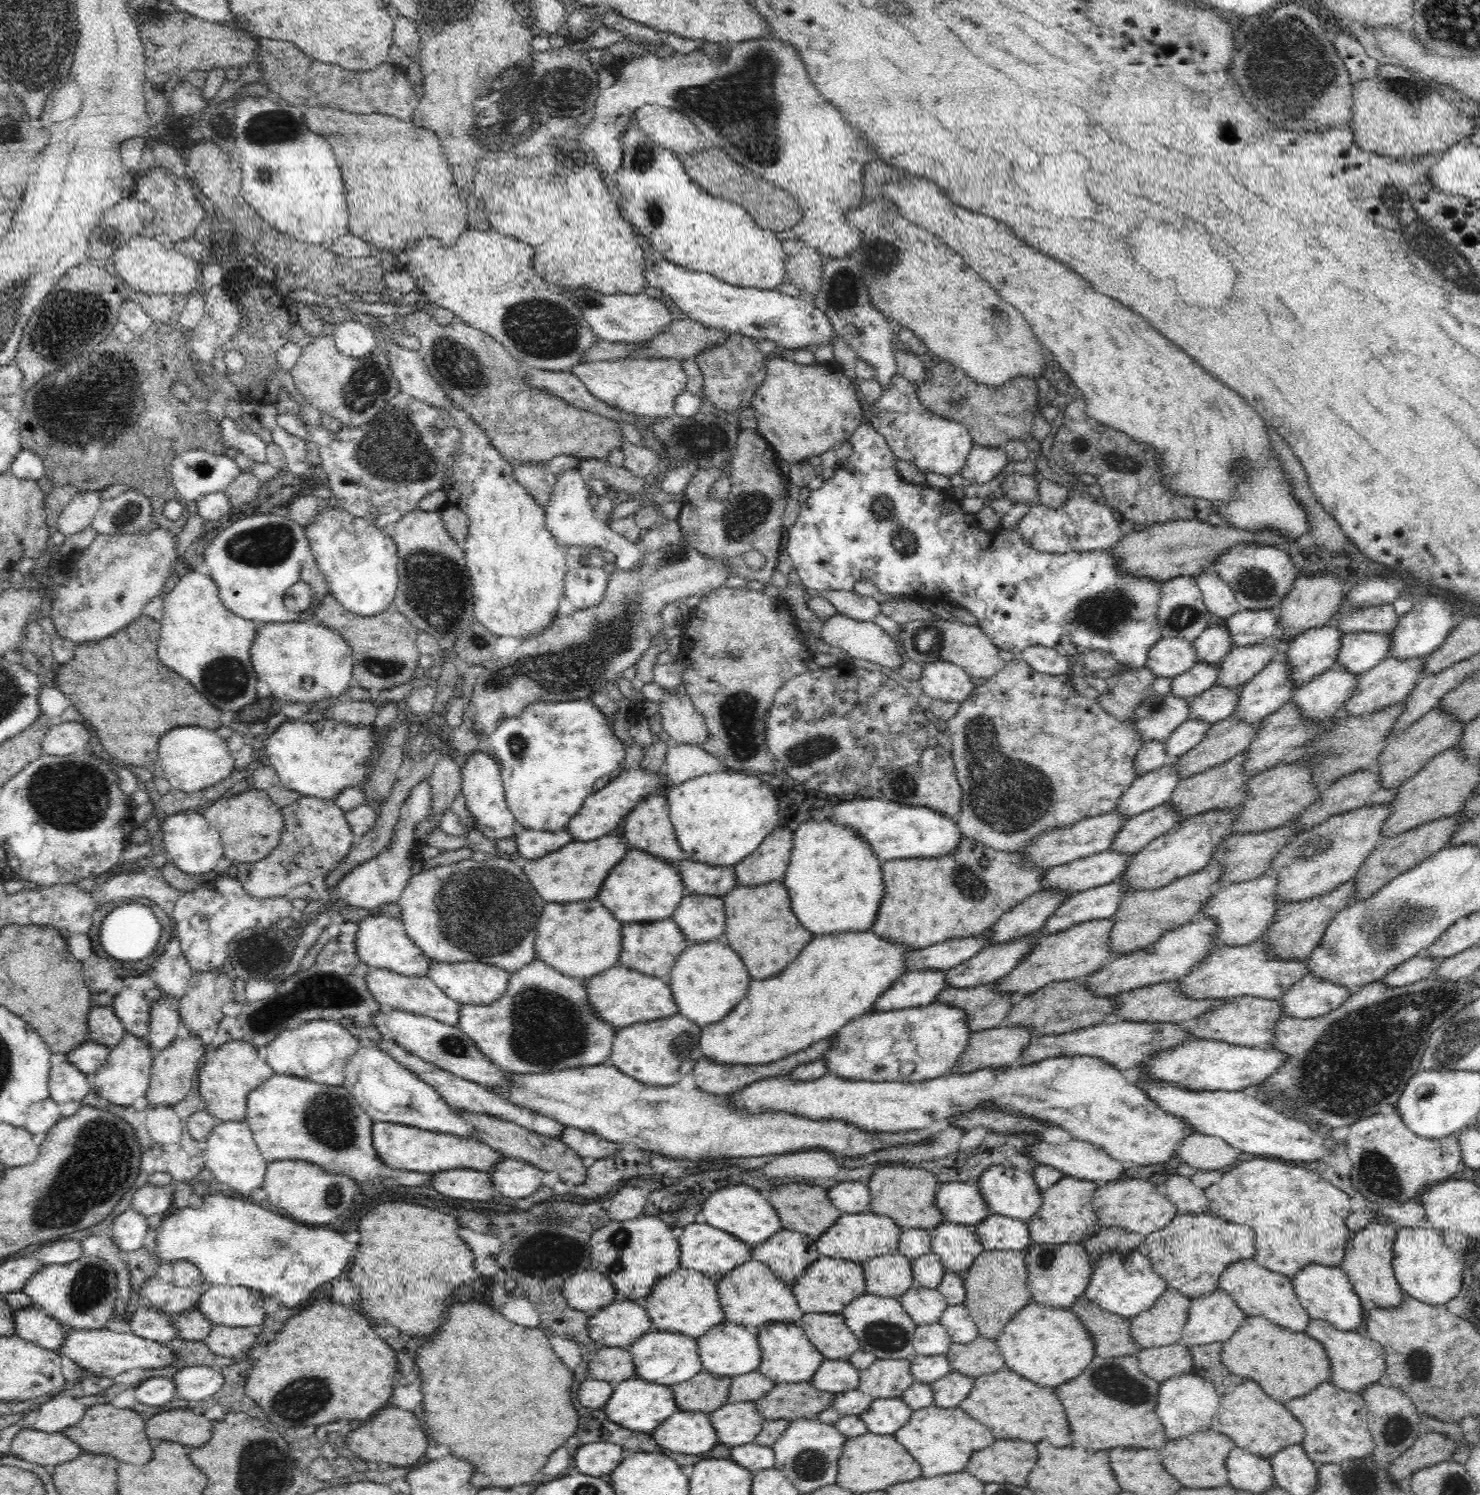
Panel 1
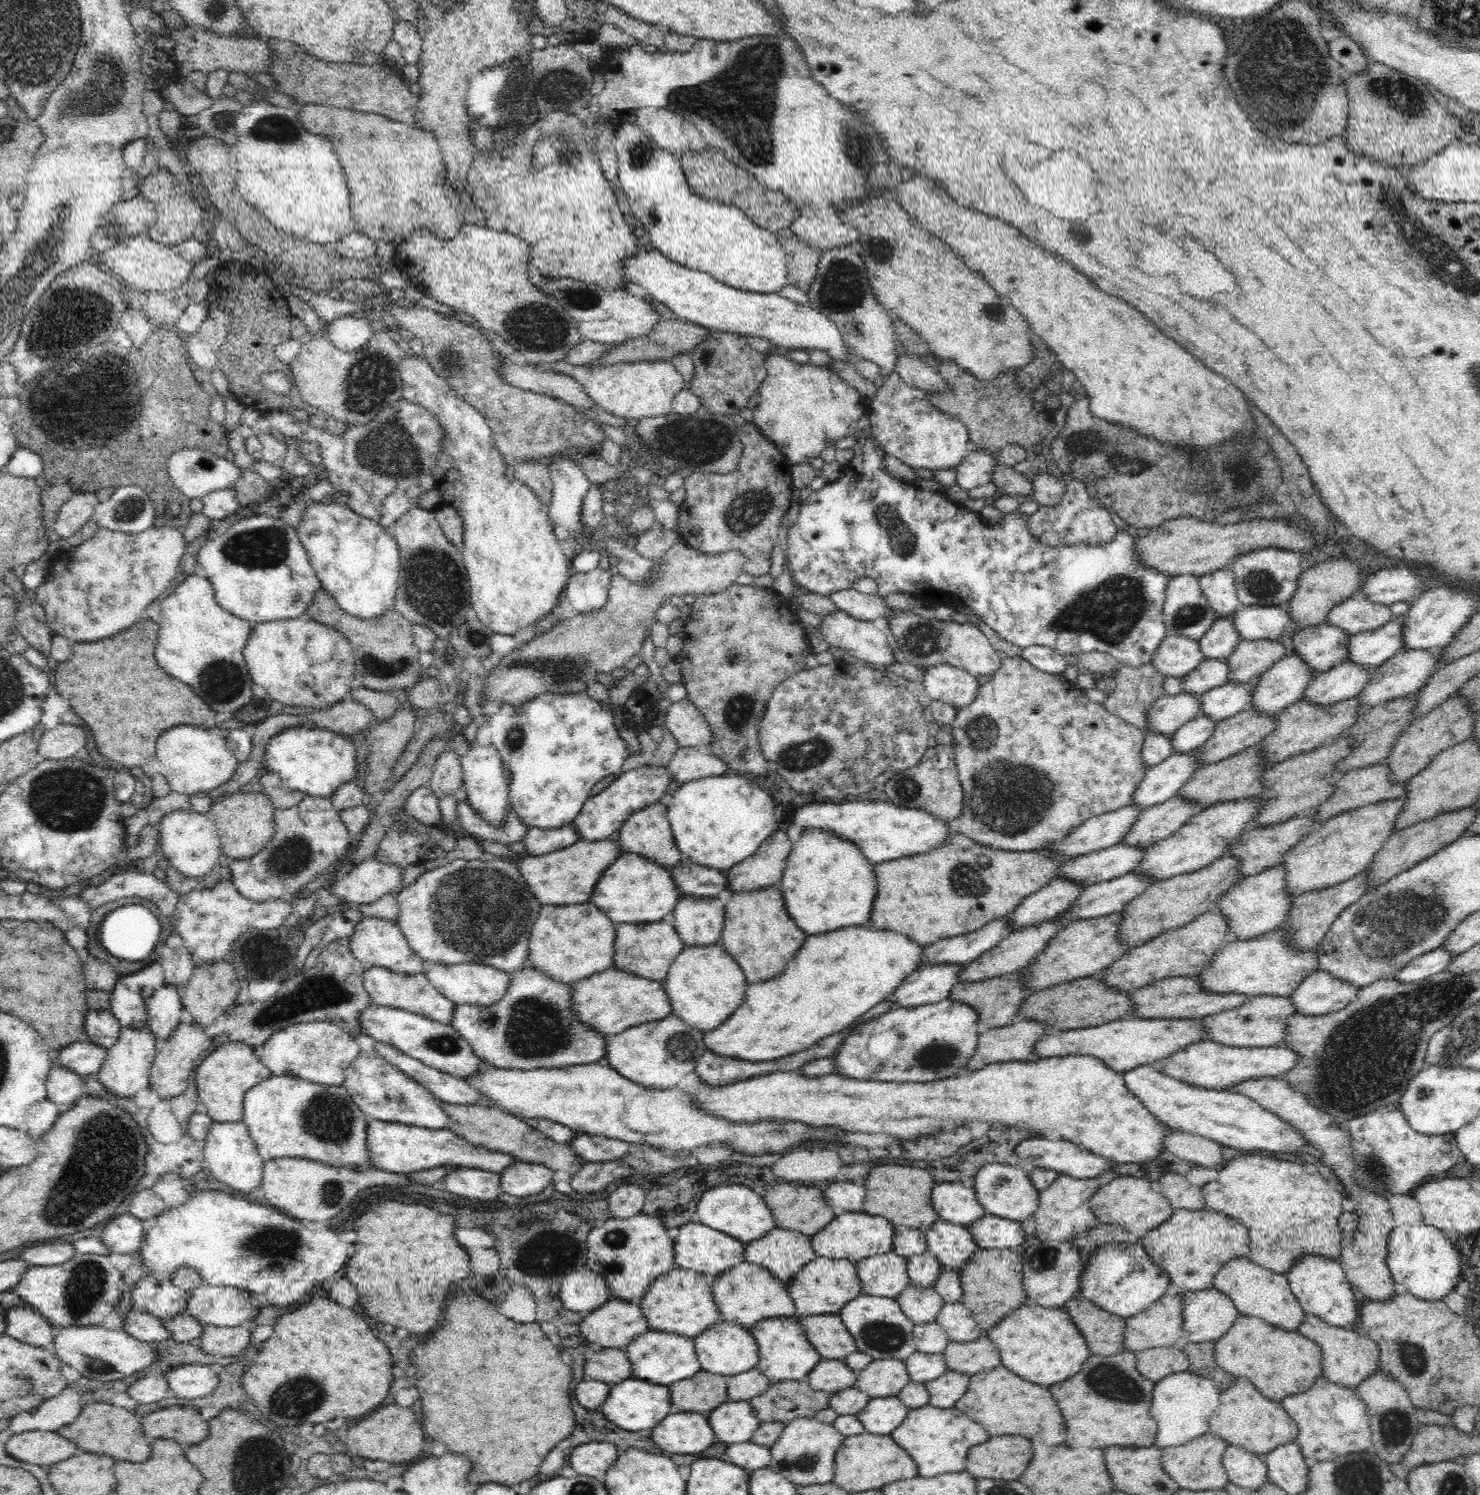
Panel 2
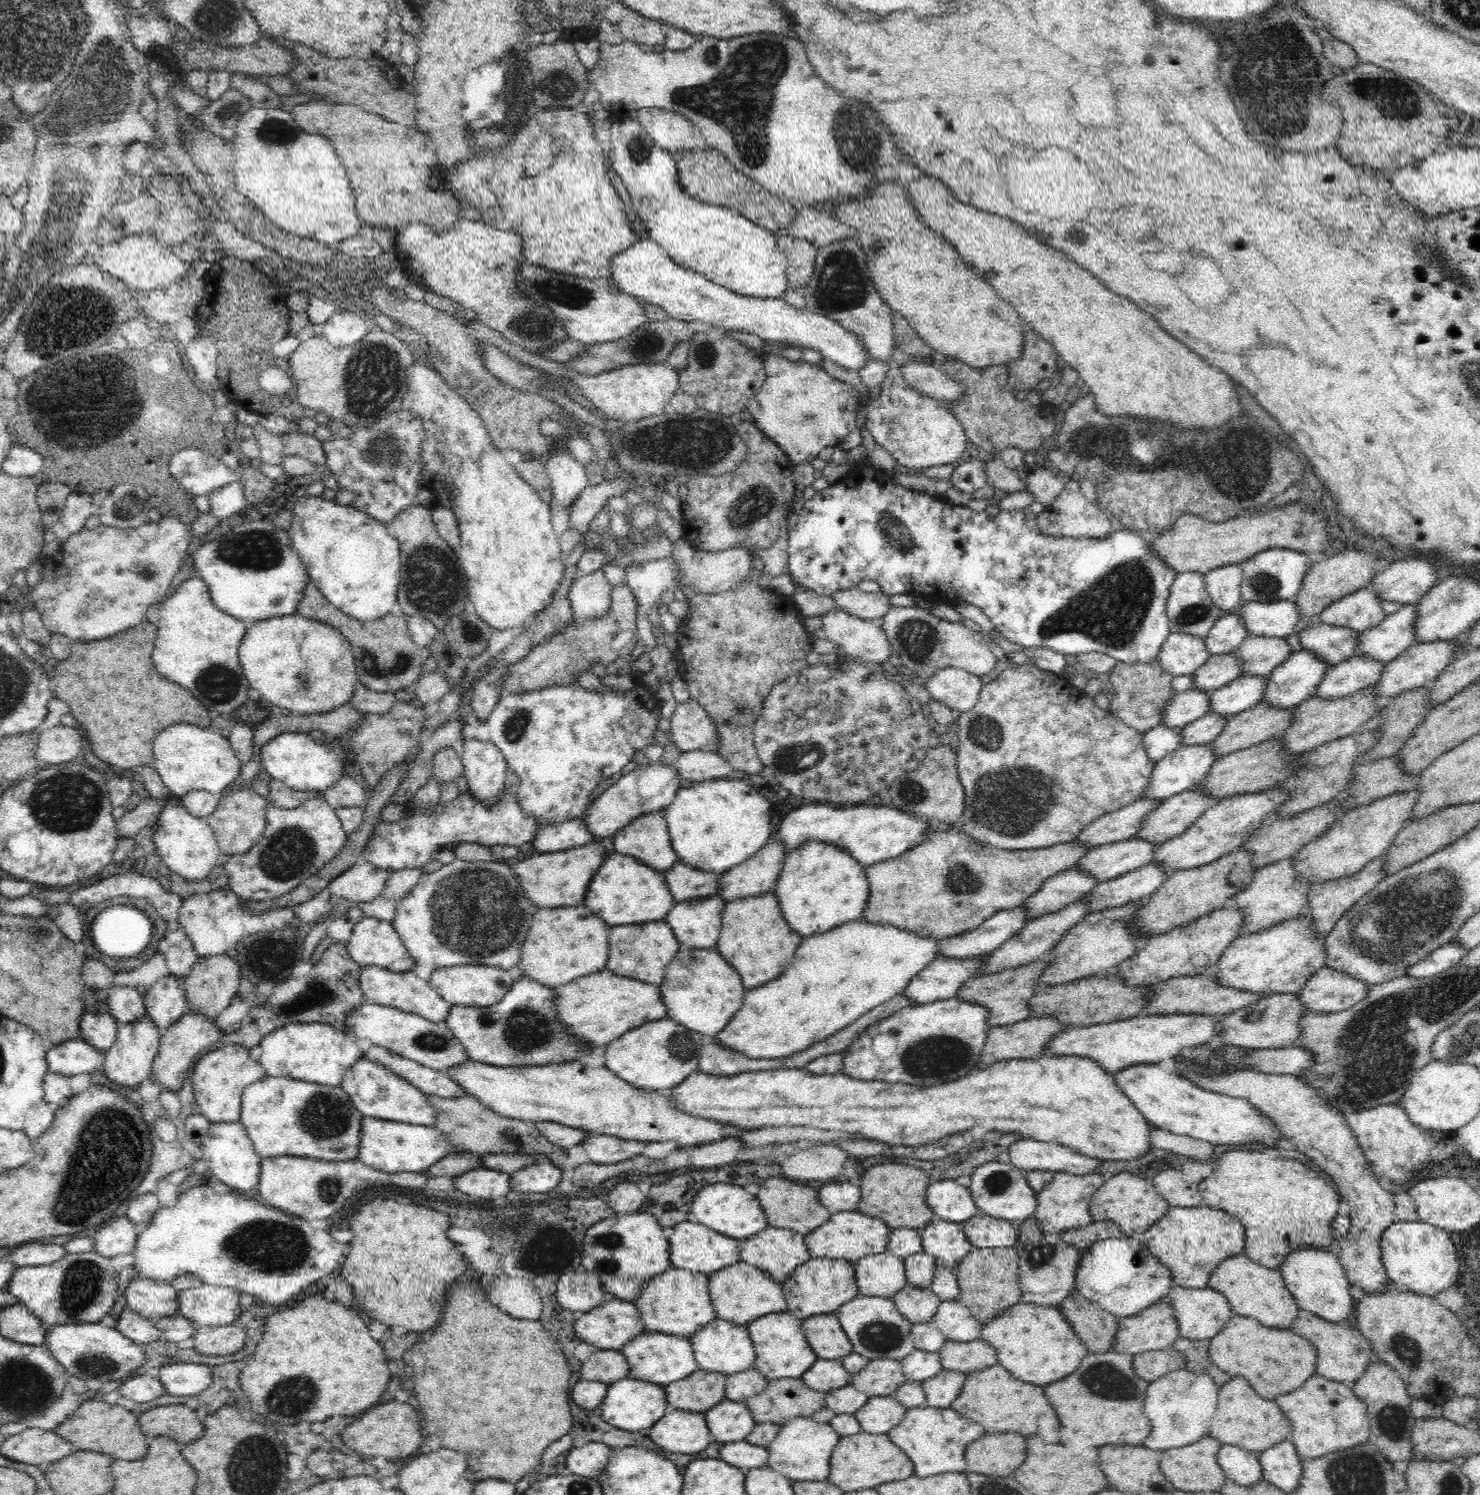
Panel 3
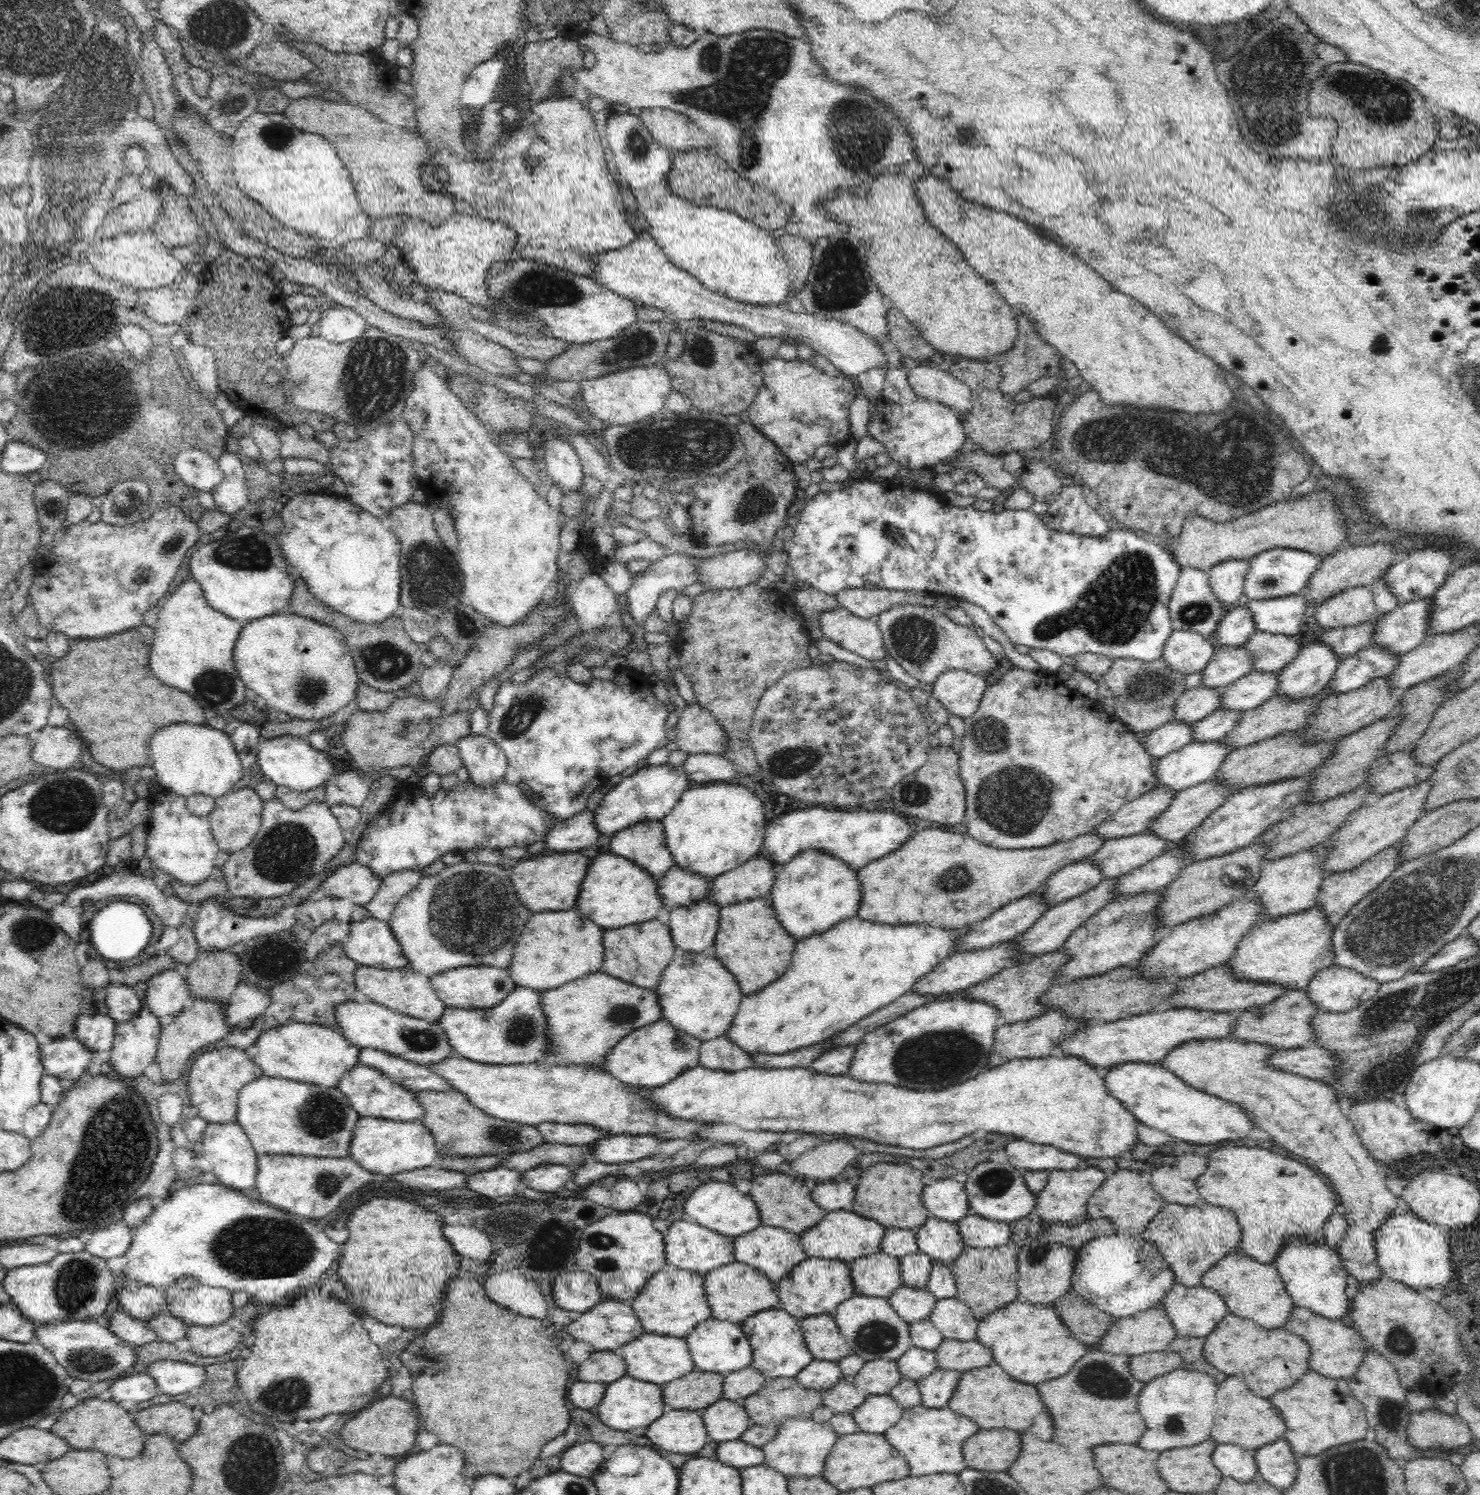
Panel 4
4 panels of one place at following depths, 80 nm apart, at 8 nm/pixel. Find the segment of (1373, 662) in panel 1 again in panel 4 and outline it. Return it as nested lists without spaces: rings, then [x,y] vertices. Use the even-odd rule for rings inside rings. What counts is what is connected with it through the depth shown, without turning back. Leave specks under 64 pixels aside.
[[[1432,597],[1402,602],[1378,621],[1372,645],[1393,654],[1406,655],[1430,636]]]

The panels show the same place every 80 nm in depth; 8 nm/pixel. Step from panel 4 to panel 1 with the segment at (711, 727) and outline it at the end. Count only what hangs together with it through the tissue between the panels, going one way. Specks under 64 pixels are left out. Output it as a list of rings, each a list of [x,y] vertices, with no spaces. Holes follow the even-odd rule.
[[[653,680],[639,683],[639,689],[644,695],[645,704],[660,702],[662,728],[672,738],[673,743],[694,744],[702,747],[708,738],[705,718],[698,713],[692,700],[682,687],[674,693]]]

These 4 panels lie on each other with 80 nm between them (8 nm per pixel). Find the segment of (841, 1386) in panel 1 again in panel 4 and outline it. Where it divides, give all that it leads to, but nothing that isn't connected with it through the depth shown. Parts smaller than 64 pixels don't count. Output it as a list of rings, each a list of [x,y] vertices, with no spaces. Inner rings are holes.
[[[814,1359],[795,1377],[802,1386],[822,1392],[832,1388],[845,1376],[837,1361]]]

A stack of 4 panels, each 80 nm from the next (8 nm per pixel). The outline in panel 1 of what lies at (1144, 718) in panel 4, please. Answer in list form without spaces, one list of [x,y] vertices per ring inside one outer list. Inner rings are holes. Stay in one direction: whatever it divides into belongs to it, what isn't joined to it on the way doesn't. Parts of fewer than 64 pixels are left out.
[[[1145,667],[1121,673],[1107,693],[1099,697],[1100,707],[1121,721],[1130,721],[1136,710],[1154,696],[1152,682],[1157,677]]]

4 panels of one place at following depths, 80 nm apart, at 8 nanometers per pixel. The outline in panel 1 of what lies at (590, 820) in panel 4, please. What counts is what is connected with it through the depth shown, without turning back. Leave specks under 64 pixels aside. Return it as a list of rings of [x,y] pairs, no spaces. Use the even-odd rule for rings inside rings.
[[[523,829],[517,832],[514,839],[517,843],[516,851],[519,852],[520,862],[546,856],[573,841],[572,835],[566,829],[556,832]]]

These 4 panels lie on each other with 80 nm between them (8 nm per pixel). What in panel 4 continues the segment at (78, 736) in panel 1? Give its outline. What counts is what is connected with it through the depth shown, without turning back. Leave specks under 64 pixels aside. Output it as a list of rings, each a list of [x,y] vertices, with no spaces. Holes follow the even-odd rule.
[[[42,728],[33,744],[31,757],[40,770],[68,770],[82,754],[82,740],[66,728]]]

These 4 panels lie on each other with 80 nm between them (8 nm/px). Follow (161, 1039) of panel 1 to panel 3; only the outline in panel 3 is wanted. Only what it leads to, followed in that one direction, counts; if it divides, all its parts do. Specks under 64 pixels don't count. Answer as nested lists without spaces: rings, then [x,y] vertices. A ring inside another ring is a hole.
[[[170,974],[152,984],[143,999],[146,1014],[158,1027],[161,1037],[189,1009],[180,978]]]

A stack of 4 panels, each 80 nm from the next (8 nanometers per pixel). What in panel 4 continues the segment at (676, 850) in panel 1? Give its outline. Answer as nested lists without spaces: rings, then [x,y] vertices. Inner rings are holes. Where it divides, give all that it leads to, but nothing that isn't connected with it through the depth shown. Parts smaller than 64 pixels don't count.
[[[646,820],[615,832],[609,842],[610,852],[631,860],[654,877],[661,877],[675,864],[669,851],[665,826],[660,820]]]

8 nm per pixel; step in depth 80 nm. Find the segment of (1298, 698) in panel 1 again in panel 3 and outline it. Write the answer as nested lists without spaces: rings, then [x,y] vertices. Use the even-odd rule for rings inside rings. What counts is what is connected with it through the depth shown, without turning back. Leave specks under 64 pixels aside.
[[[1355,655],[1350,659],[1331,666],[1324,680],[1320,682],[1317,694],[1325,700],[1346,698],[1361,688],[1374,685],[1382,677],[1386,664],[1368,656]]]

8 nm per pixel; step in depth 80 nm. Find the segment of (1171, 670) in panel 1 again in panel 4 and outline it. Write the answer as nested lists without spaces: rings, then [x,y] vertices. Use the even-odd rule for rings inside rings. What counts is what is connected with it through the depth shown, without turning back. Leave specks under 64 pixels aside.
[[[1173,631],[1163,651],[1165,664],[1184,675],[1201,673],[1214,657],[1215,647],[1211,638],[1196,632]]]

